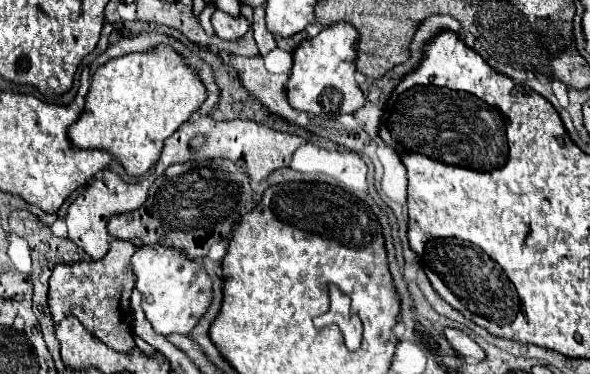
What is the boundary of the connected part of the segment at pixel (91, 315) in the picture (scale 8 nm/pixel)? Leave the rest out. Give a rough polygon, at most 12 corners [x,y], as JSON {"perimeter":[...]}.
{"perimeter":[[112,239],[98,261],[62,263],[48,307],[58,325],[128,353],[136,247]]}

